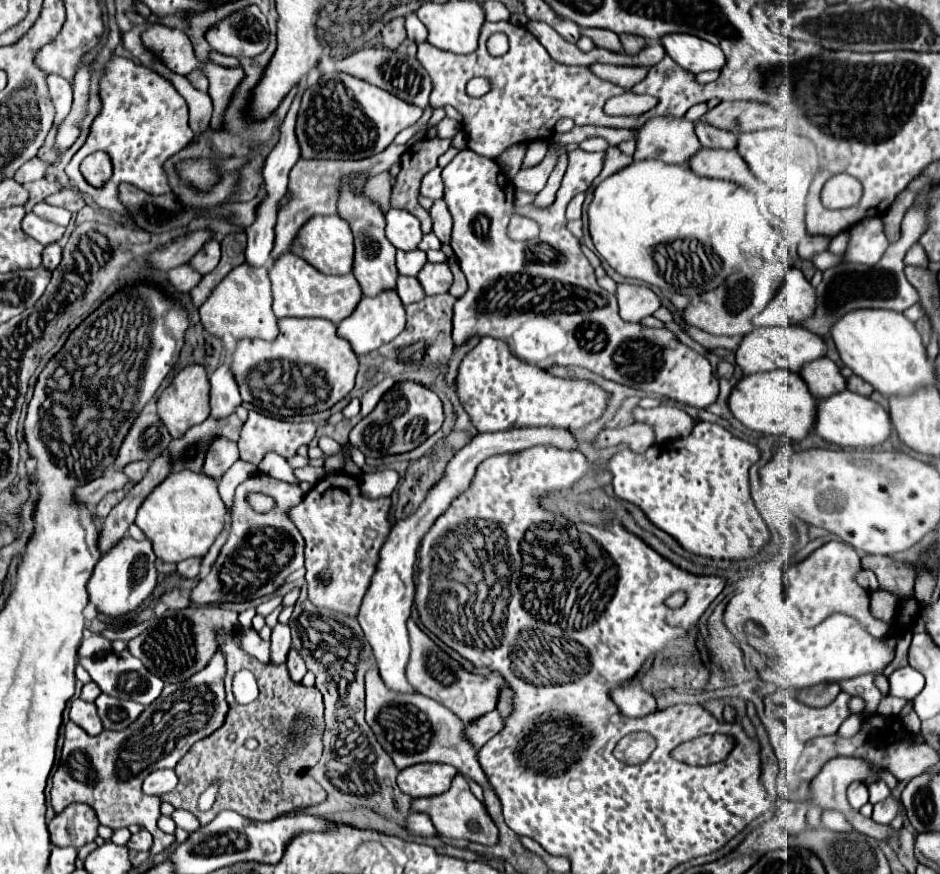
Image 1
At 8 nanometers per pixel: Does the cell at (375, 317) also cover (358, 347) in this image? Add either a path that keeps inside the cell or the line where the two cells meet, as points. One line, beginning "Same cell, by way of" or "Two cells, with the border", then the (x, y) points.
Same cell, by way of (367, 332)

